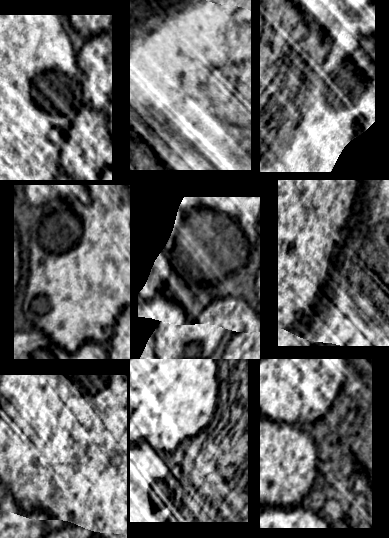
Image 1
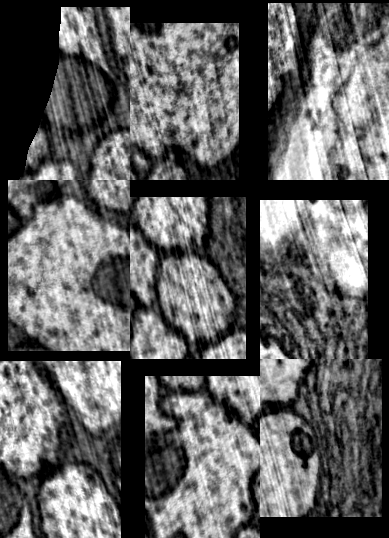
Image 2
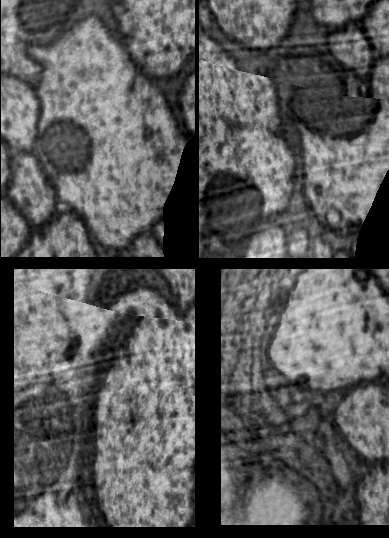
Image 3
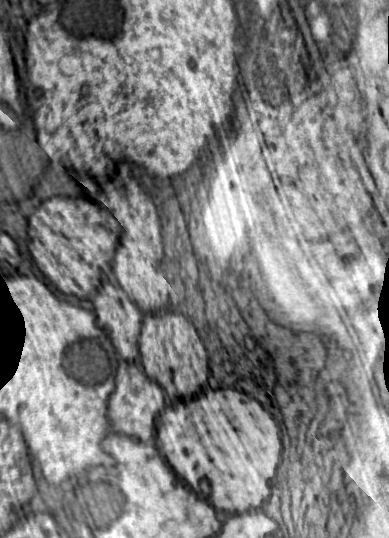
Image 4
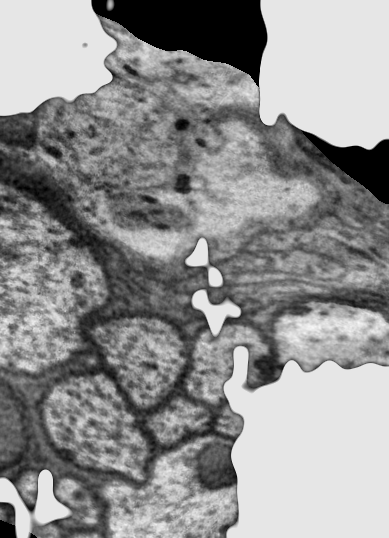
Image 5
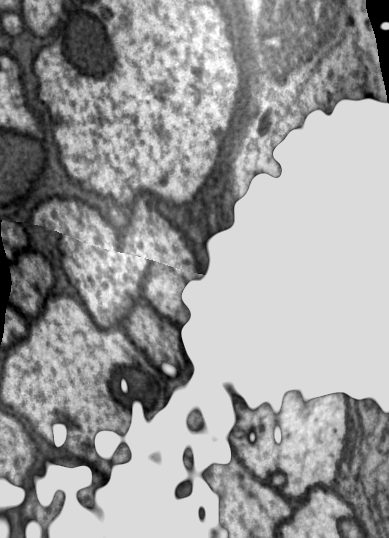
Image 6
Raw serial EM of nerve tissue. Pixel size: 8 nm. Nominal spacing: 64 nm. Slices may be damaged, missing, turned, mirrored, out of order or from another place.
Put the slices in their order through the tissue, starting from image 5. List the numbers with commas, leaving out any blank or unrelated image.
5, 6, 3, 4, 2, 1

